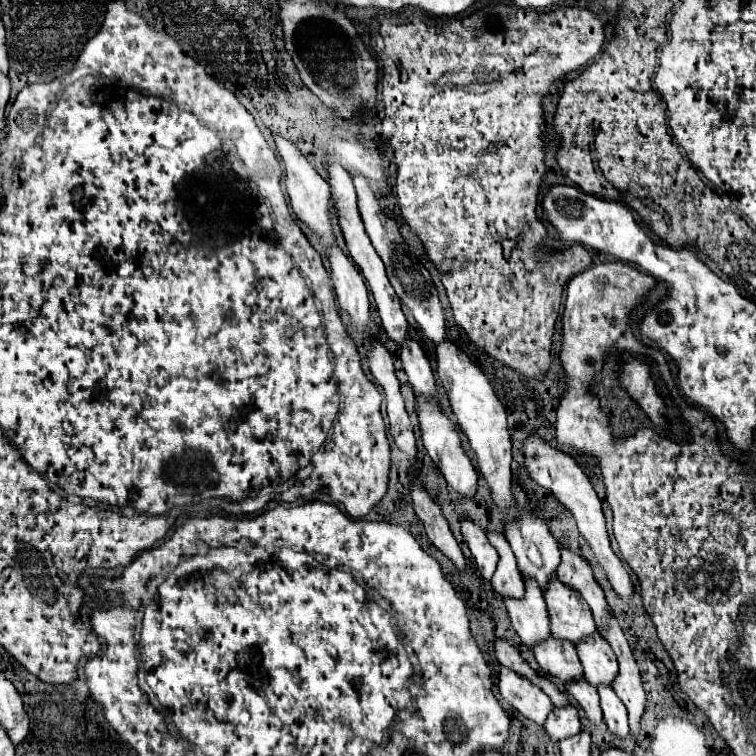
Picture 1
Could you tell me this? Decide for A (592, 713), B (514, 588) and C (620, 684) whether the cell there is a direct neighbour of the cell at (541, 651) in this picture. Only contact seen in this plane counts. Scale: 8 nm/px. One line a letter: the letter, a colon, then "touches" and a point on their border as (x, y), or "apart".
A: touches (574, 681)
B: apart
C: apart

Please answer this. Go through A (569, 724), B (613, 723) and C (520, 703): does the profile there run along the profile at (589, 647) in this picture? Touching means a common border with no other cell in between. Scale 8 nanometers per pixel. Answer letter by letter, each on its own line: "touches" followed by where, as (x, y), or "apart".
A: apart
B: touches (605, 685)
C: apart

